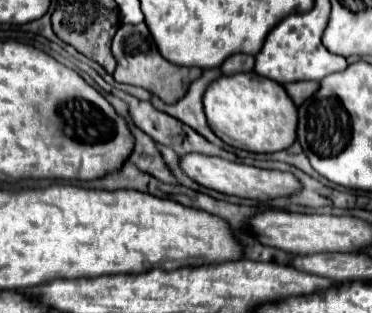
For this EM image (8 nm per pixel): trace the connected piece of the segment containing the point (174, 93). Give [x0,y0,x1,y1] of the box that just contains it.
[111,22,201,104]

